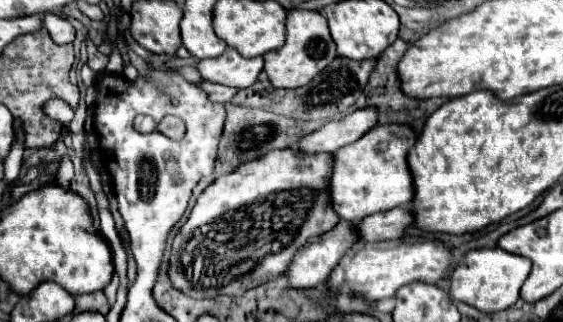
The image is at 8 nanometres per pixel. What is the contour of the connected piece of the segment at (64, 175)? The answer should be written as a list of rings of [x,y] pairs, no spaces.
[[[63,157],[60,163],[58,174],[56,177],[57,183],[65,189],[70,189],[70,182],[74,176],[74,166],[68,157]]]

